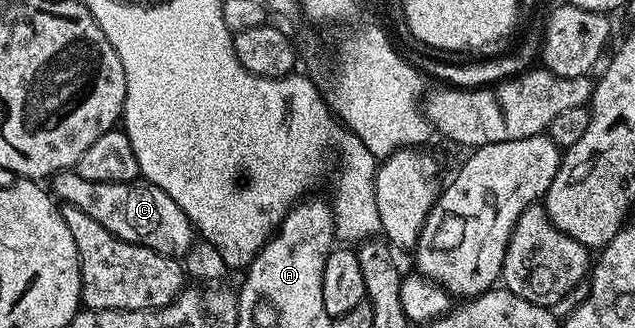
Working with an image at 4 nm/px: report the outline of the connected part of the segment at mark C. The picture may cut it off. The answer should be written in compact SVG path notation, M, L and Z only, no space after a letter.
M70 168L54 174L50 178L49 189L63 205L72 205L77 207L77 211L85 211L89 219L97 219L105 231L117 235L117 239L125 239L125 243L137 243L166 257L181 259L197 240L195 226L185 211L181 211L181 207L177 207L177 203L173 203L173 199L161 191L161 187L151 185L148 181L93 183L93 179L81 179L81 175Z

